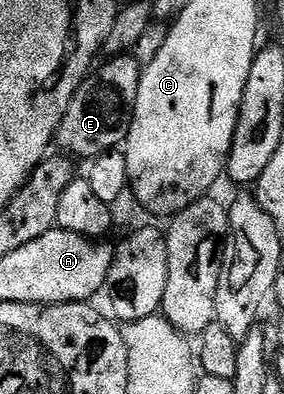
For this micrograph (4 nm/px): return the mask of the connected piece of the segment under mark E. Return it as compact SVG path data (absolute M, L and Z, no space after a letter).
M130 53L115 55L105 61L102 68L99 66L80 85L72 97L72 105L68 105L68 113L64 113L64 121L58 126L56 147L67 156L79 155L85 161L93 161L108 151L121 148L128 137L143 67Z

